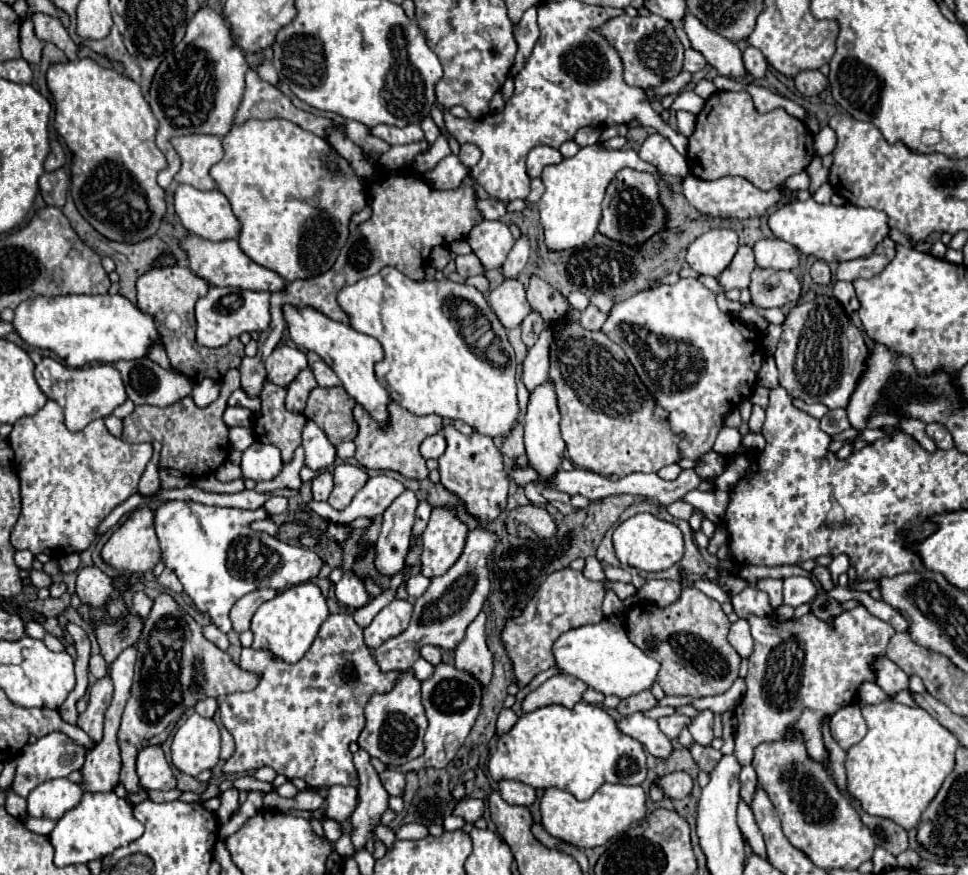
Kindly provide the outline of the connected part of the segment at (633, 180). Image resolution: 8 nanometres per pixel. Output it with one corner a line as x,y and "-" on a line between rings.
630,168
620,170
606,190
598,232
610,240
618,240
620,244
626,244
632,248
642,246
646,240
650,240
650,236
666,230
668,212
666,208
662,208
658,194
660,194
658,180
652,174
636,172

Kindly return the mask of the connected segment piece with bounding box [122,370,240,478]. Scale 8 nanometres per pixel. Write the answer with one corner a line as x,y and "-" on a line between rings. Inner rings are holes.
230,370
222,378
222,390
214,404
208,408
198,408
192,398
182,398
180,402
158,408
158,406
136,406
130,416
124,418
124,442
152,442
158,440
162,444
160,466
180,470
188,478
200,478
214,474
216,468
226,462
230,454
228,444
228,426
222,422
222,414
226,410
228,396
240,386
240,372

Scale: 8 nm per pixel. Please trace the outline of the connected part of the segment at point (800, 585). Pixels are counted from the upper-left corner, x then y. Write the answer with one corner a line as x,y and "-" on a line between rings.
792,576
784,580
784,604
796,608
810,602
818,594
816,584
806,576

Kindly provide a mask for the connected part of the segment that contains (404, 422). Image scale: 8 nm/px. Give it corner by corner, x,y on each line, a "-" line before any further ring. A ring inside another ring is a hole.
390,400
388,402
388,426
380,426
362,406
354,408
354,420
358,424
358,436
354,442
356,442
356,460
360,462
360,466
374,468
374,470
394,470
414,480
428,478
426,460
420,456
418,446
422,444
424,438
442,430
444,422
440,416
436,414
414,416
408,410
404,410
400,404

